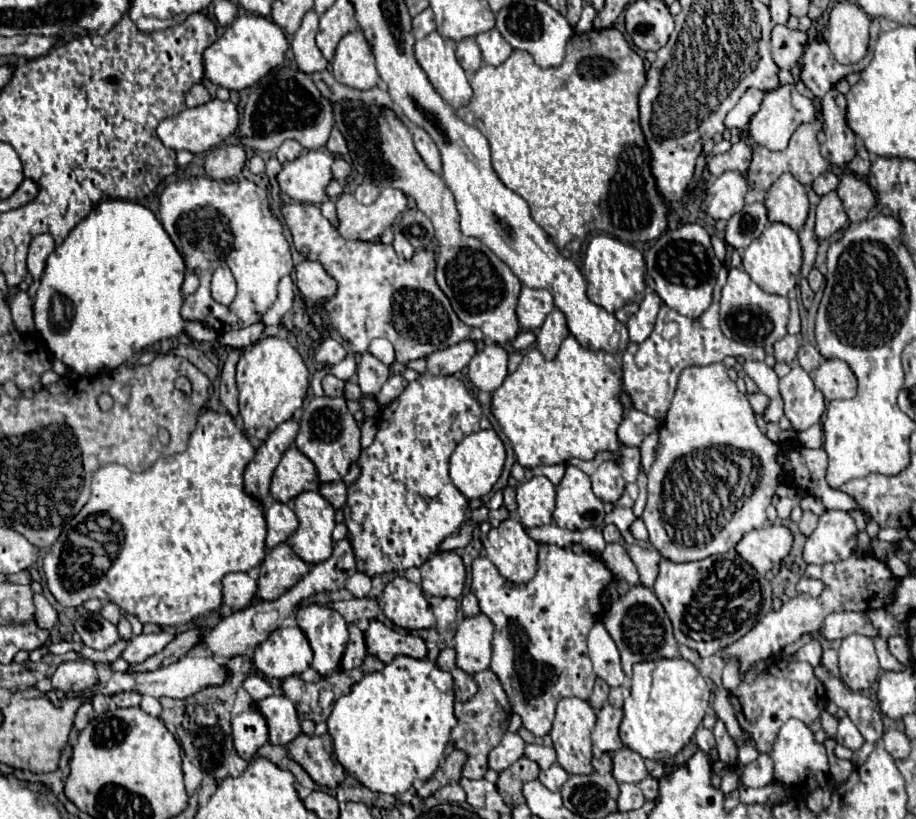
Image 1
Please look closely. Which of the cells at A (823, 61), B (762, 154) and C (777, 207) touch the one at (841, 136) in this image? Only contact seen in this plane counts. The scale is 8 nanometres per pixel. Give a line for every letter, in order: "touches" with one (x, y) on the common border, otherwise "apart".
A: touches (825, 93)
B: touches (824, 157)
C: apart

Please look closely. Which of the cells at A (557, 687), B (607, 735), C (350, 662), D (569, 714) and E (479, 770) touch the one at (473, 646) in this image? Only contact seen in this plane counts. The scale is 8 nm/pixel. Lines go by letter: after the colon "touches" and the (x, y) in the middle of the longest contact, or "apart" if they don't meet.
A: touches (491, 648)
B: apart
C: apart
D: apart
E: touches (481, 671)

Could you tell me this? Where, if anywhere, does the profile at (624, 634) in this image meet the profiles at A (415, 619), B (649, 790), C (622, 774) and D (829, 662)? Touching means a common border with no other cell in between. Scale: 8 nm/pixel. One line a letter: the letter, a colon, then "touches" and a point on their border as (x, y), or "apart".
A: apart
B: apart
C: apart
D: apart

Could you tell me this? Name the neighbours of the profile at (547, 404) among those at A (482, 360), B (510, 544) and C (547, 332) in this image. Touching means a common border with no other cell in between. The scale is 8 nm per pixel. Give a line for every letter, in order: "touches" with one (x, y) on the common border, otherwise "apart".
A: touches (500, 384)
B: apart
C: touches (556, 352)

